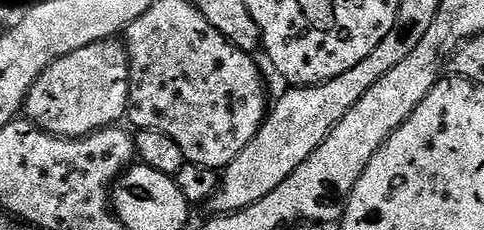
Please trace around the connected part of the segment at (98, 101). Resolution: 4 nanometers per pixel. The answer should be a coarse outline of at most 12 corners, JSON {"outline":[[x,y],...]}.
{"outline":[[127,49],[73,50],[33,82],[25,116],[78,138],[118,125]]}

